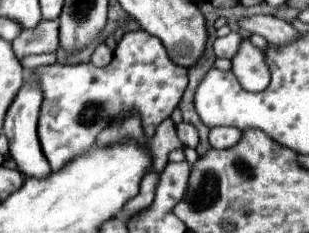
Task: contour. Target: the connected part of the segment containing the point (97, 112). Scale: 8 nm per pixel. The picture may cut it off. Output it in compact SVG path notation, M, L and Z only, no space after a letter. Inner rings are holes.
M142 30L124 34L118 42L114 60L106 68L94 68L92 64L50 64L40 66L34 72L42 82L44 94L38 138L52 170L62 168L70 158L86 152L96 142L102 126L126 110L138 110L142 114L144 132L152 138L156 126L170 118L188 84L186 70L170 60L158 38Z

